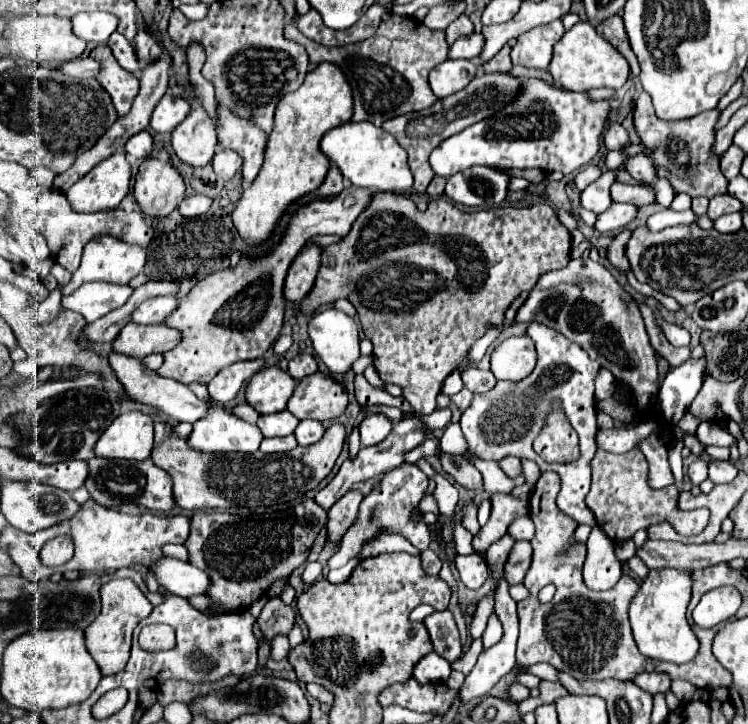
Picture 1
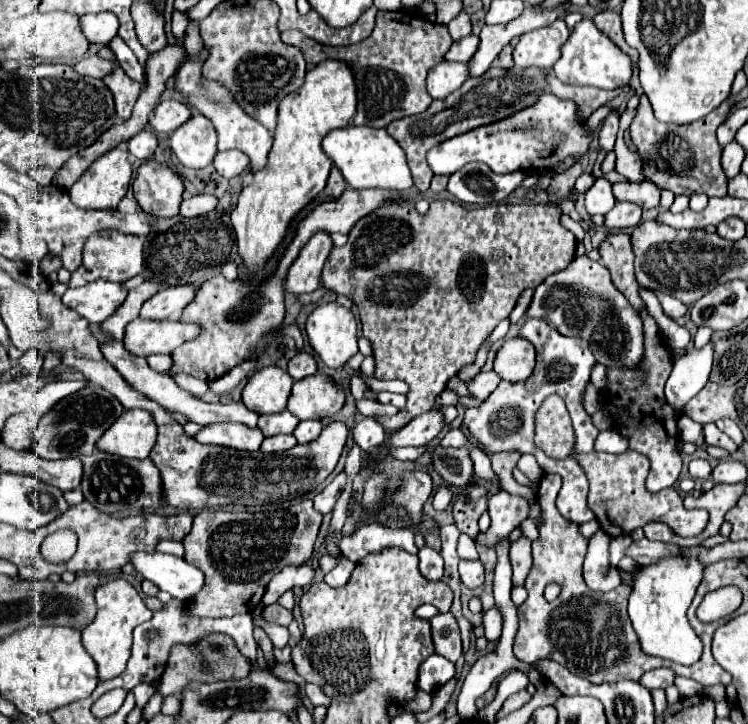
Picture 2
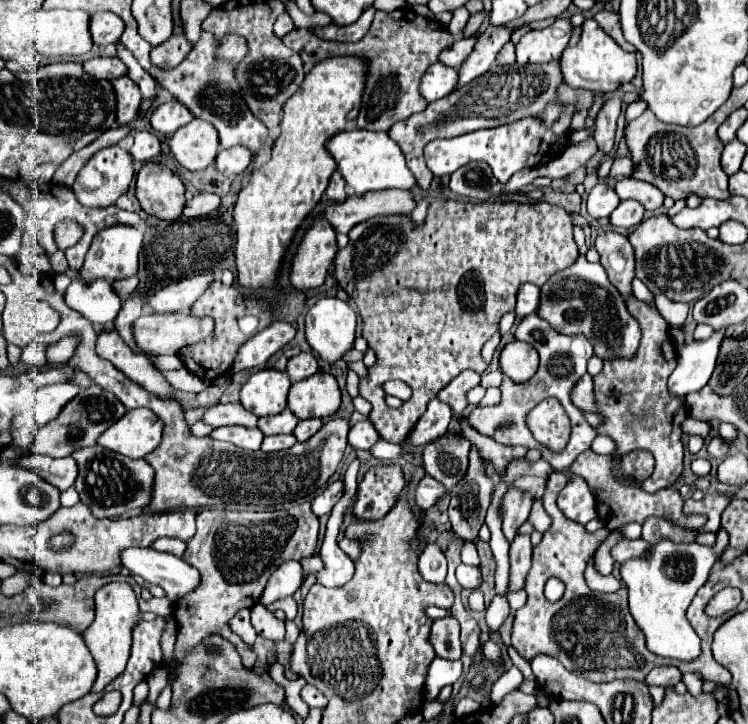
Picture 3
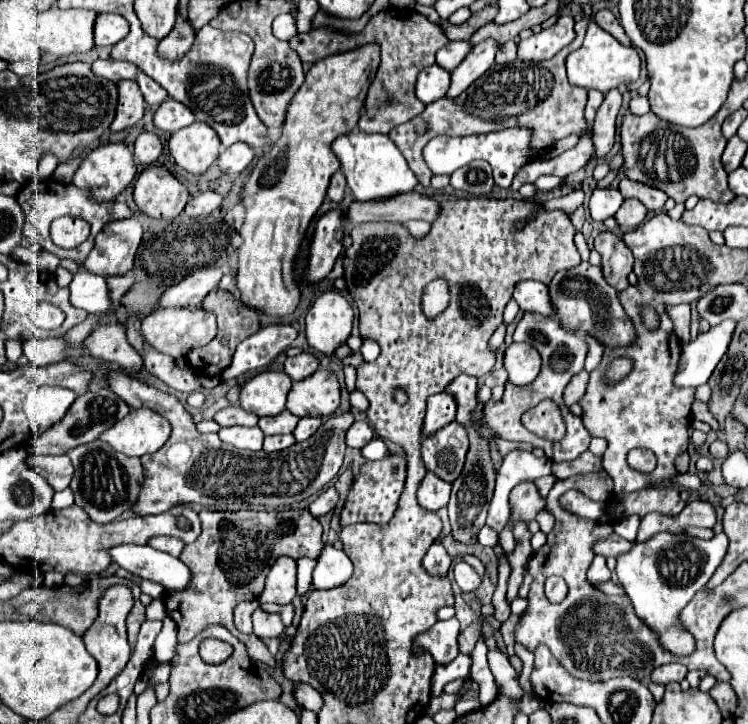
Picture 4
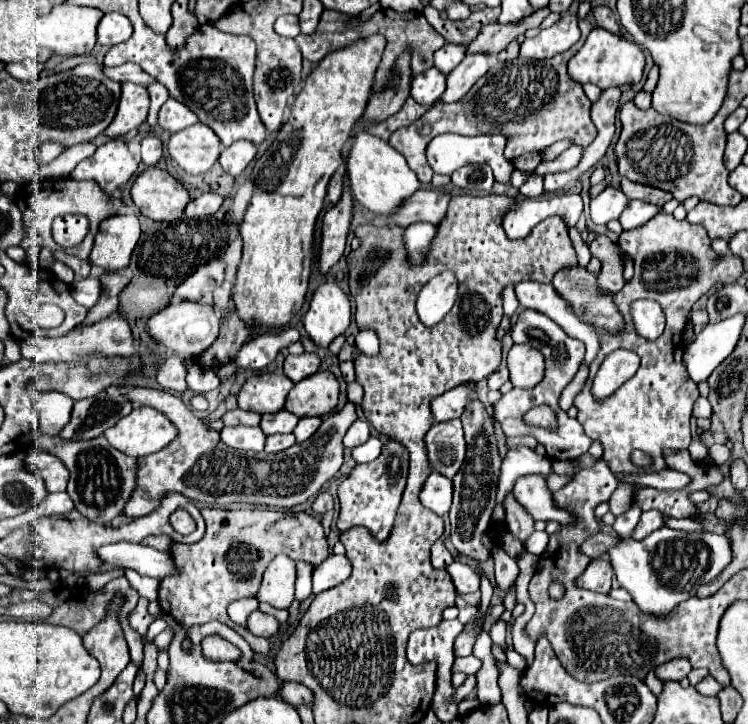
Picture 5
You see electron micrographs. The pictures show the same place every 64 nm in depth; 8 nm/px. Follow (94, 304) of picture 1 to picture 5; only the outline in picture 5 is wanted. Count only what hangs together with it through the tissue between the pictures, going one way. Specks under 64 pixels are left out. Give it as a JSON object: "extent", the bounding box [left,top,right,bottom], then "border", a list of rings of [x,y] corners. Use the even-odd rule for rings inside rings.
{"extent":[72,278,100,308],"border":[[[80,278],[72,284],[72,298],[86,306],[86,308],[92,308],[98,298],[100,298],[100,282],[96,278]]]}

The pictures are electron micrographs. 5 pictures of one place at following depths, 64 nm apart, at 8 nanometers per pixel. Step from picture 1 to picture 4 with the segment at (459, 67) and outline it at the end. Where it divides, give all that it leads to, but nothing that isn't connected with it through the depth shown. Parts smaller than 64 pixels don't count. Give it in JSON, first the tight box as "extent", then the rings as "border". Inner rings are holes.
{"extent":[416,64,450,104],"border":[[[438,64],[424,68],[418,74],[416,80],[416,98],[422,100],[424,104],[432,104],[438,98],[444,98],[450,88],[450,72],[440,68]]]}

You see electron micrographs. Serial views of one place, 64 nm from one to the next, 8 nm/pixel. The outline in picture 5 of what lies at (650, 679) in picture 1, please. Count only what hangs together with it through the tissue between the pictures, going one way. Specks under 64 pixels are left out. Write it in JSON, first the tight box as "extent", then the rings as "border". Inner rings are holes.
{"extent":[656,658,692,682],"border":[[[676,658],[670,660],[668,664],[660,664],[660,668],[656,668],[656,676],[666,682],[666,680],[682,680],[688,676],[688,672],[692,670],[692,666],[688,664],[688,660],[684,658]]]}

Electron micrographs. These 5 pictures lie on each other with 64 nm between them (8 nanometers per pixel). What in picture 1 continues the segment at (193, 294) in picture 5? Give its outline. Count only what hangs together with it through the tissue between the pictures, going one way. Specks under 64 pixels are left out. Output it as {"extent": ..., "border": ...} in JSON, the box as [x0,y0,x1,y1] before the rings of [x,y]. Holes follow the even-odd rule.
{"extent":[132,294,180,324],"border":[[[178,294],[156,296],[152,300],[146,300],[132,312],[132,322],[138,322],[138,324],[158,324],[166,316],[170,316],[172,310],[178,308],[178,302],[180,302]]]}

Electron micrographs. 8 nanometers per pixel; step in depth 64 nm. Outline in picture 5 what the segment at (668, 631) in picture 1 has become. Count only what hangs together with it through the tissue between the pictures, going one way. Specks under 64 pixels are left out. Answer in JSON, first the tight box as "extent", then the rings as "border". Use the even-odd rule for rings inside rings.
{"extent":[606,526,732,616],"border":[[[666,526],[658,528],[642,542],[632,538],[620,540],[620,544],[606,554],[610,556],[618,584],[630,592],[638,608],[658,616],[668,614],[676,604],[688,600],[698,586],[708,584],[732,562],[732,550],[726,536],[712,532],[684,532]]]}

